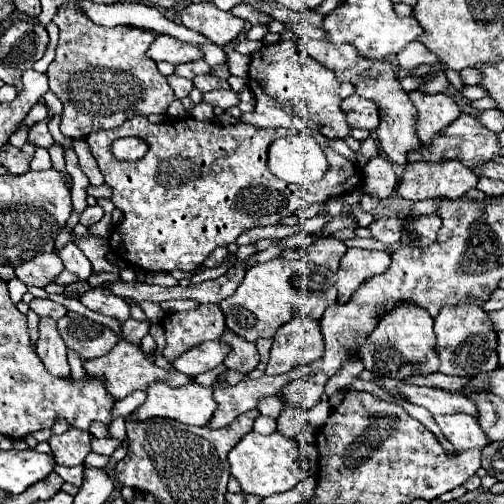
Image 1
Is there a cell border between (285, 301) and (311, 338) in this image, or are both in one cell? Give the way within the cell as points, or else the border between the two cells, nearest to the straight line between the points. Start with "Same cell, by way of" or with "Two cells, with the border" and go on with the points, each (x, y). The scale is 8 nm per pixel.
Two cells, with the border (272, 339), (282, 324), (286, 324), (287, 321), (290, 321), (299, 313), (319, 321)

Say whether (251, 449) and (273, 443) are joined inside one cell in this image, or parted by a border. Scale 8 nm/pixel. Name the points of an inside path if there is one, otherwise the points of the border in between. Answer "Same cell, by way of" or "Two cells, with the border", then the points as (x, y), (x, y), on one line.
Same cell, by way of (262, 450)

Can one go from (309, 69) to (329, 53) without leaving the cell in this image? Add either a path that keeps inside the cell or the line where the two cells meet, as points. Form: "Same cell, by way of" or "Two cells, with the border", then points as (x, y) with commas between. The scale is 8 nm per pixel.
Two cells, with the border (297, 41), (298, 48), (306, 56), (310, 56), (310, 58), (320, 62), (322, 66), (329, 68), (336, 75), (338, 82), (341, 83)

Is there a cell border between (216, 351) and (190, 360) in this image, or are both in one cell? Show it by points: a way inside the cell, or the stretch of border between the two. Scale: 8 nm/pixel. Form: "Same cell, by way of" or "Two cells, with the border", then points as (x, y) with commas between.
Same cell, by way of (203, 357)

